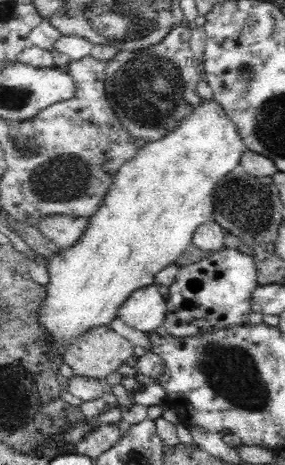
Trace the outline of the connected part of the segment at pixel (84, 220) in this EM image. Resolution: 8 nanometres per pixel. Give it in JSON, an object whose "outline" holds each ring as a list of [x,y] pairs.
{"outline":[[[49,215],[39,219],[37,230],[41,231],[60,249],[73,246],[87,228],[90,217],[71,217],[67,215]]]}

